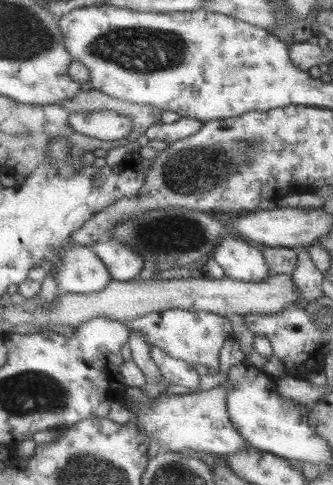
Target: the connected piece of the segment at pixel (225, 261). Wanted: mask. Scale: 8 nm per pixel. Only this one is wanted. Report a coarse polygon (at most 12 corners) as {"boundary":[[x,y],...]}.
{"boundary":[[234,234],[214,257],[227,276],[266,281],[264,247]]}

